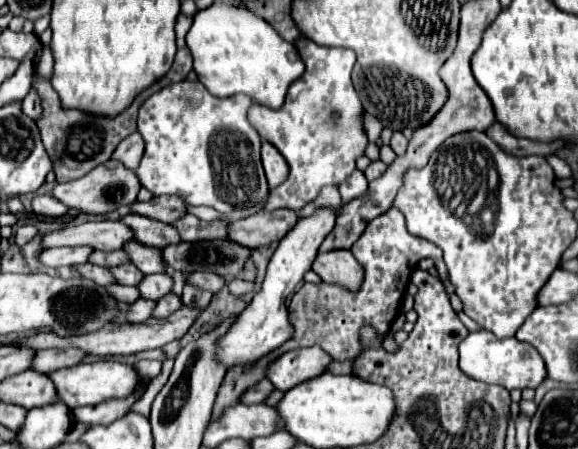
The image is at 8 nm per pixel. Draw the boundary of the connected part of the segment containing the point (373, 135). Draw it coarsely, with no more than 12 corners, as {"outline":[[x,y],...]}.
{"outline":[[365,115],[365,131],[371,143],[379,143],[383,125]]}

